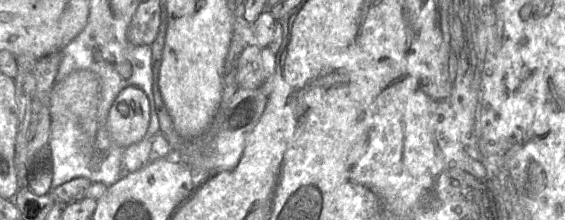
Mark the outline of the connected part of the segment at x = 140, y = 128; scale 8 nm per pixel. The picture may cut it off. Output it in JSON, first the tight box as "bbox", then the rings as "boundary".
{"bbox":[107,87,151,148],"boundary":[[[138,87],[123,89],[112,104],[107,129],[112,139],[126,148],[144,138],[151,118],[151,107],[145,92]]]}

